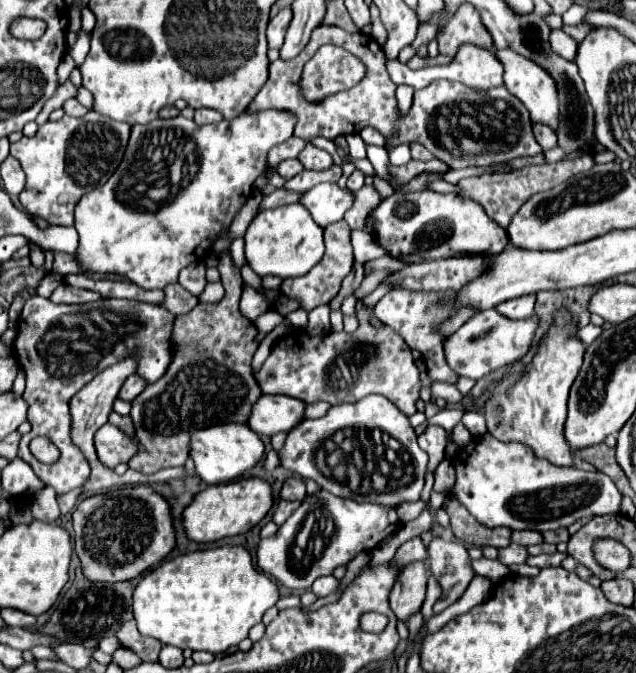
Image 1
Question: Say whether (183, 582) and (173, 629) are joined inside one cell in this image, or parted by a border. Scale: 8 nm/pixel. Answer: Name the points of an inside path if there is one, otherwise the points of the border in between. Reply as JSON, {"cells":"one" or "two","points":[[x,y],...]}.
{"cells":"one","points":[[198,598],[196,614],[169,625]]}

